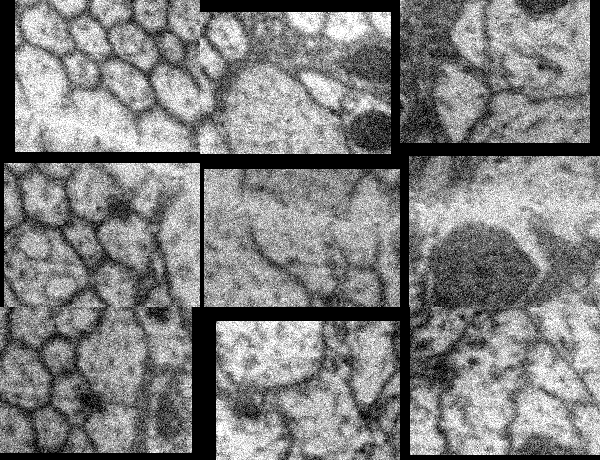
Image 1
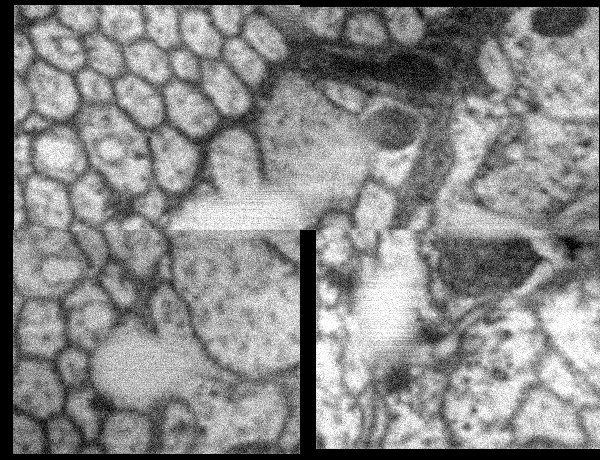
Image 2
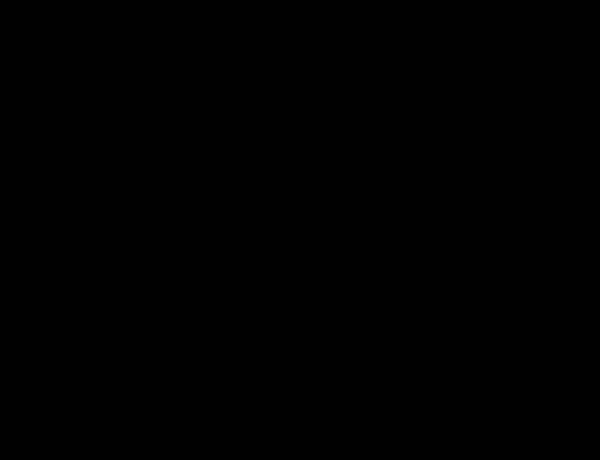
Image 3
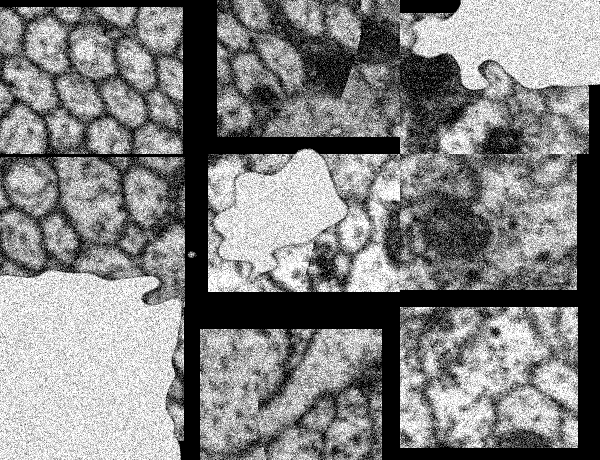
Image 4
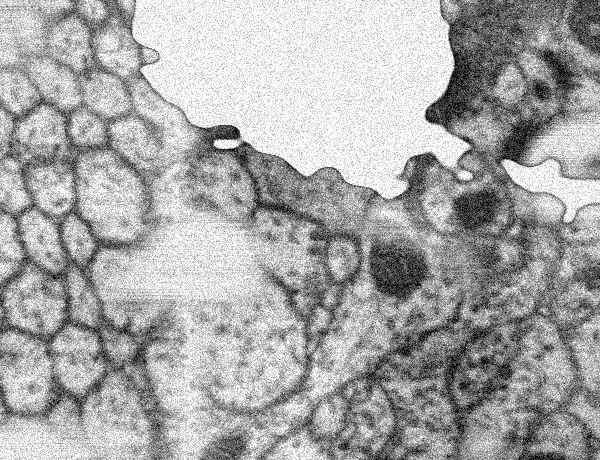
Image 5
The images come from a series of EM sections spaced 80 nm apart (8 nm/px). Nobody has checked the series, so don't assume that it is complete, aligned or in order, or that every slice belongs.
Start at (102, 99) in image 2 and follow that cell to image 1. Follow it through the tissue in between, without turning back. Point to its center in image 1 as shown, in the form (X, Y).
(81, 72)

